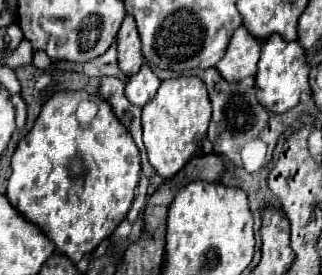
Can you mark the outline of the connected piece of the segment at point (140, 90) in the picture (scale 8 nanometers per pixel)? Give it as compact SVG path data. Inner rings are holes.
M144 64L136 74L128 78L126 98L136 106L144 106L154 98L158 86L160 86L160 78L150 70L148 64Z

